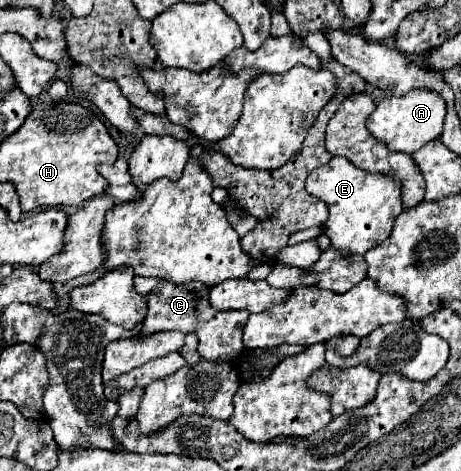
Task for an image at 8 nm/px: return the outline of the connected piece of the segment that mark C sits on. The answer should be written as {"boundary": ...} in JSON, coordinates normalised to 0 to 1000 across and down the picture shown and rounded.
{"boundary":[[[345,597],[323,626],[323,660],[310,682],[306,715],[336,703],[414,703],[432,715],[432,749],[458,766],[514,766],[527,741],[527,699],[536,686],[536,660],[466,660],[453,648],[453,614],[436,601],[380,605],[367,597]]]}

